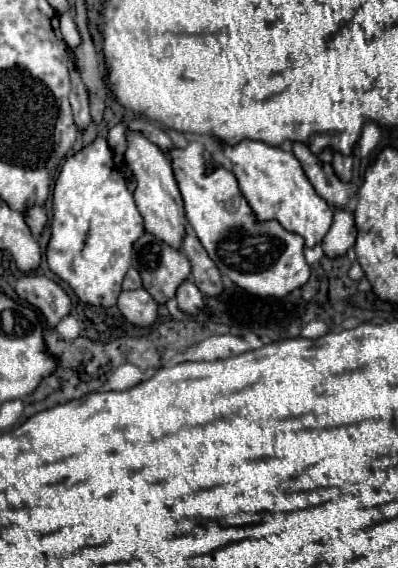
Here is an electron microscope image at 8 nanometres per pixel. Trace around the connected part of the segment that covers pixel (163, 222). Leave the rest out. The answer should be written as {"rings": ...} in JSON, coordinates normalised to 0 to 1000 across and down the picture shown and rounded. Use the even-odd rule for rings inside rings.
{"rings":[[[322,234],[322,262],[312,273],[342,315],[337,350],[342,350],[347,371],[362,382],[367,407],[397,417],[402,424],[422,428],[427,435],[452,438],[457,410],[467,410],[467,375],[457,361],[457,340],[447,333],[447,322],[437,319],[437,298],[427,290],[427,280],[352,234]]]}

